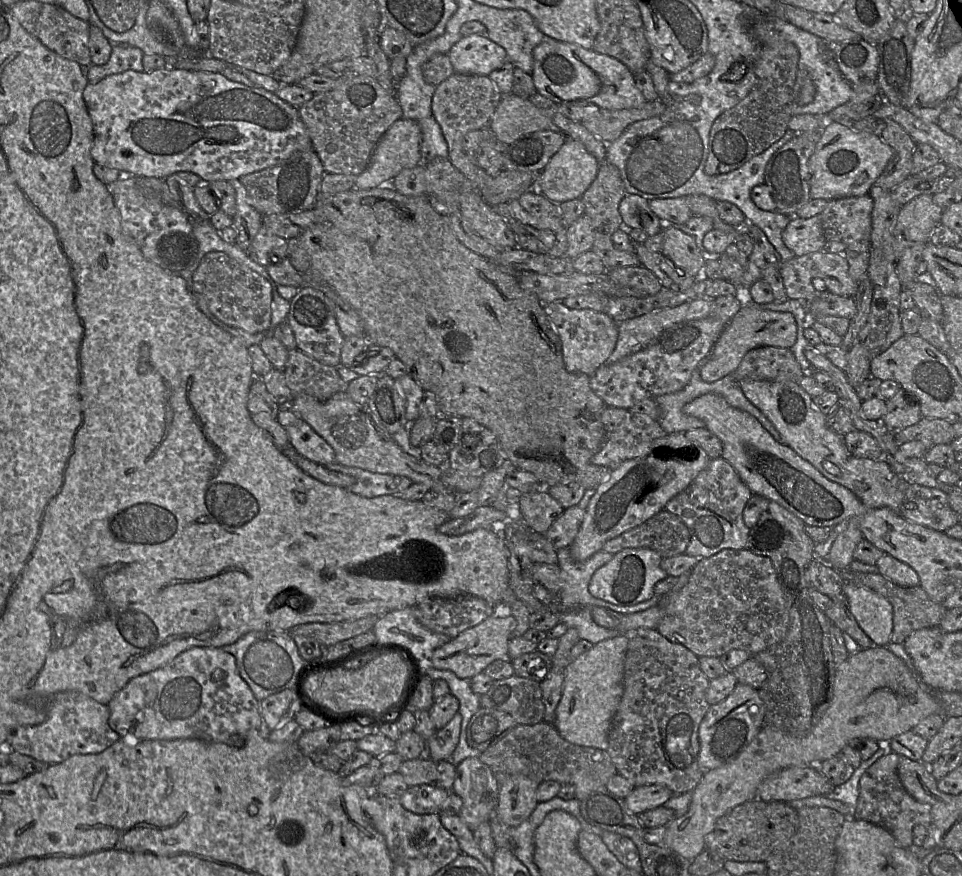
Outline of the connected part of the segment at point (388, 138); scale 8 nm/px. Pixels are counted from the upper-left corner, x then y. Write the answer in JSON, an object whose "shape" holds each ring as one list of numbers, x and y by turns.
{"shape":[[405,118,395,121,377,143,367,168,356,177,355,189,367,190,389,185,403,169,420,166,423,163,420,153,421,139,421,128,416,121]]}

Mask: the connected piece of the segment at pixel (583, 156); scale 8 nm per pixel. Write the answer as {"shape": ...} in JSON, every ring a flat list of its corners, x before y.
{"shape":[[566,138,561,148,551,157,545,168,535,179,535,191,553,203,560,204,573,199,581,199,595,180,600,162,577,140]]}

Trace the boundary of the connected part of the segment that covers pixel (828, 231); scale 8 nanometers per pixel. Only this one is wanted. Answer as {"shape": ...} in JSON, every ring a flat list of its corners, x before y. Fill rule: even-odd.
{"shape":[[870,195,830,200,820,214,827,241,844,243,848,249,870,251,874,199]]}

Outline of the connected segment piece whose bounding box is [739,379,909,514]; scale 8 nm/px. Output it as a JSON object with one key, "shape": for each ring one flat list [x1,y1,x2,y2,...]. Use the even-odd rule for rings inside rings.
{"shape":[[746,379,739,382,739,387,744,396,773,424,781,436,781,443,794,450,824,477,852,491,868,508,887,507,900,514,900,509,905,502,905,490,909,484,895,473,887,461,873,461,853,456,846,448,844,436,837,434,827,426,826,415,813,406,812,398,802,390,798,383]]}

